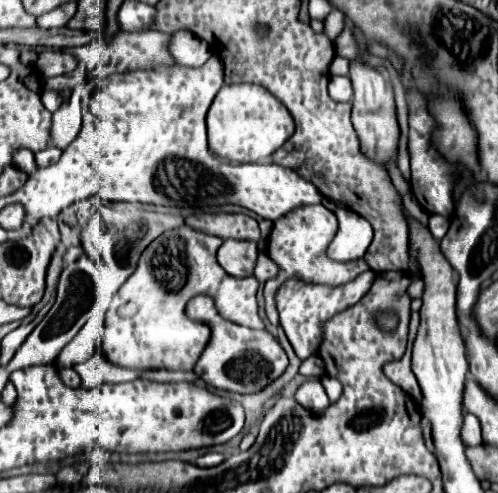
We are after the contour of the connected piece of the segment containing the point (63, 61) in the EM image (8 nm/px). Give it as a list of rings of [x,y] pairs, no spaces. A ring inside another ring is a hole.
[[[42,52],[42,54],[38,54],[38,60],[36,60],[36,68],[44,78],[68,74],[76,66],[78,66],[76,58],[70,54],[64,54],[64,52]]]

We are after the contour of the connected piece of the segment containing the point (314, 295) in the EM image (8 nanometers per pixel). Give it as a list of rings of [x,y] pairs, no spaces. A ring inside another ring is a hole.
[[[368,270],[364,272],[362,276],[358,276],[356,280],[344,284],[344,286],[320,286],[320,284],[310,284],[310,282],[304,282],[304,280],[286,280],[278,294],[276,294],[276,304],[278,304],[278,312],[280,312],[280,326],[284,328],[296,356],[300,360],[306,360],[308,356],[316,354],[318,348],[320,348],[320,340],[322,340],[322,330],[324,330],[324,324],[344,312],[346,308],[350,308],[352,304],[360,302],[362,296],[368,292],[368,288],[372,286],[372,280],[374,280],[374,272]]]

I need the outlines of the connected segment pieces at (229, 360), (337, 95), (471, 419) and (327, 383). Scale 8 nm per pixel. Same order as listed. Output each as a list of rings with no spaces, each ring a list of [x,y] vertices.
[[[204,295],[192,298],[186,306],[186,313],[194,320],[210,324],[212,330],[212,338],[194,366],[194,370],[206,384],[226,392],[256,394],[284,374],[288,366],[286,352],[266,330],[250,330],[222,320],[214,308],[214,302]]]
[[[332,76],[328,84],[328,92],[336,102],[350,102],[352,100],[352,84],[348,76]]]
[[[466,414],[466,418],[464,418],[462,440],[464,440],[466,446],[478,446],[482,442],[482,438],[480,438],[480,422],[472,414]]]
[[[324,376],[324,378],[322,378],[322,386],[324,386],[328,398],[338,398],[338,396],[340,396],[340,382],[338,382],[336,378]]]

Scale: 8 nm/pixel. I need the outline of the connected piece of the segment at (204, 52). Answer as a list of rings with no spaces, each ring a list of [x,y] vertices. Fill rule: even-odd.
[[[178,30],[172,34],[170,50],[172,56],[178,58],[178,64],[190,68],[198,68],[206,64],[206,60],[212,56],[208,44],[204,44],[204,40],[200,40],[196,34],[188,30]]]

